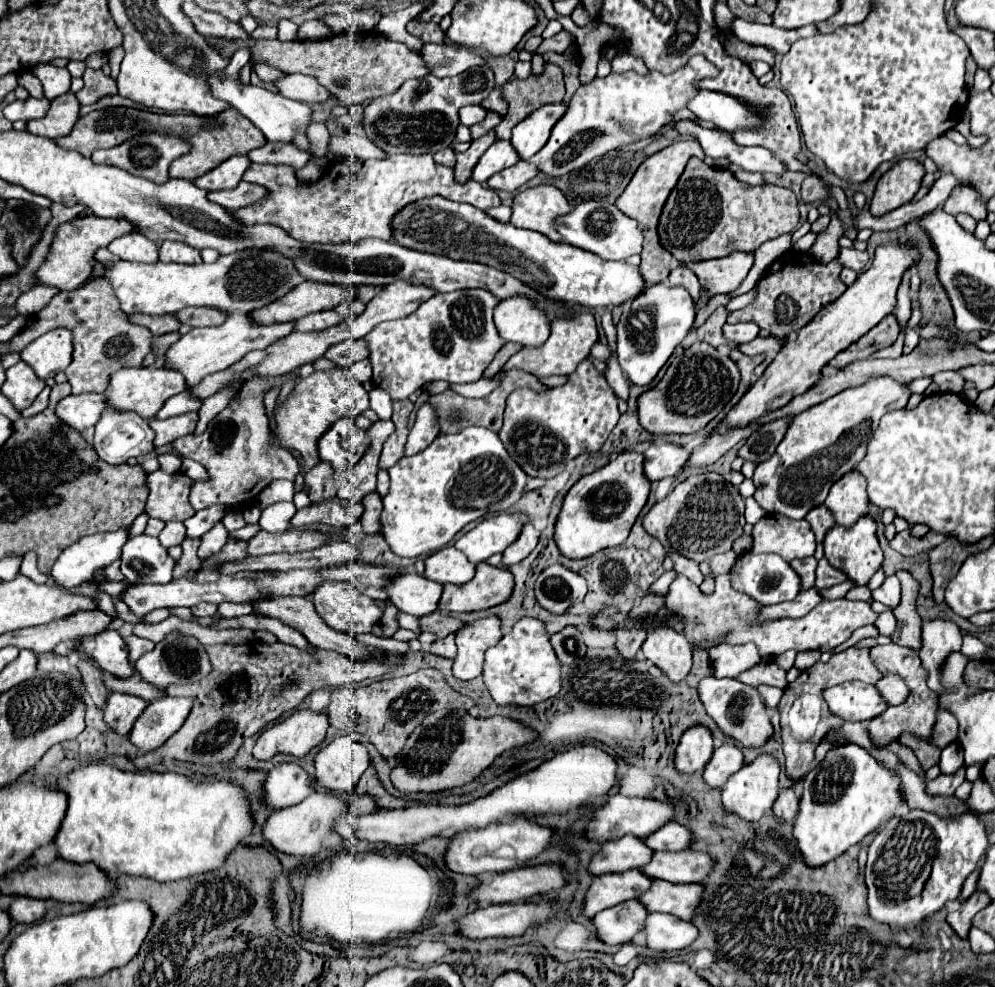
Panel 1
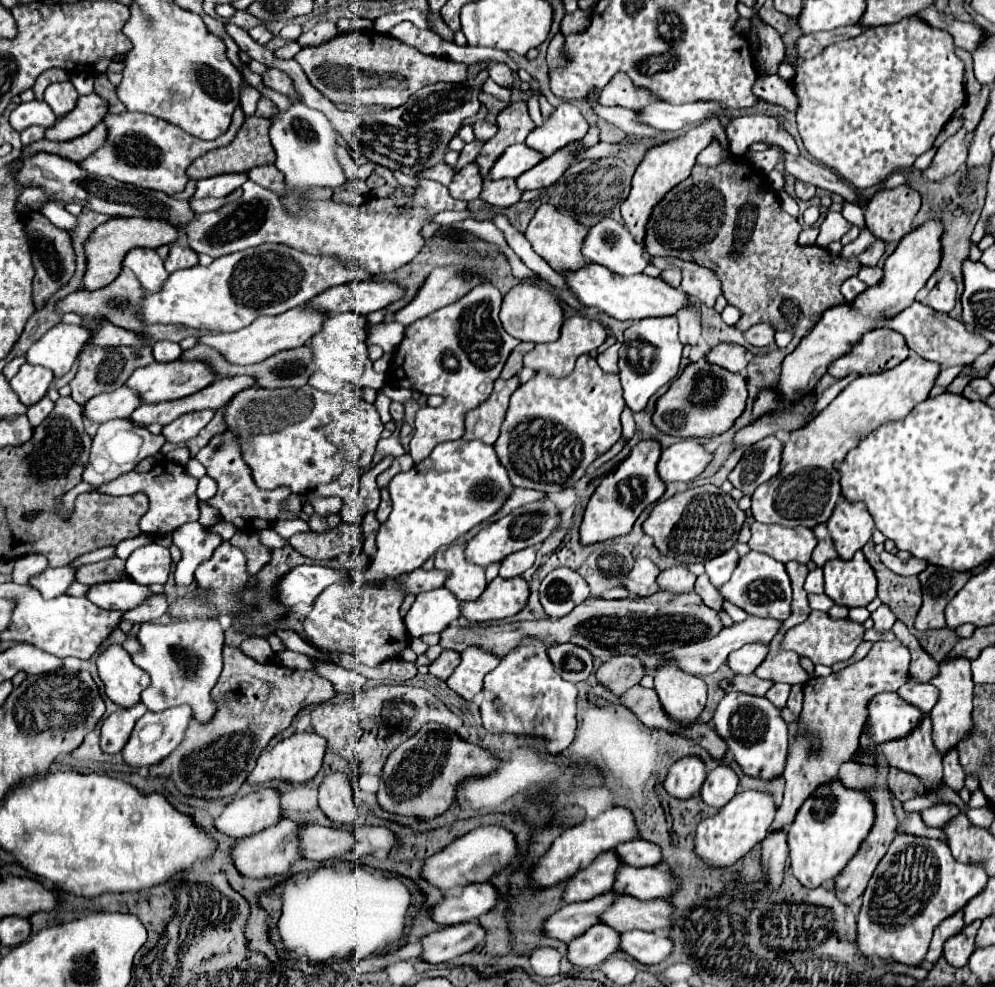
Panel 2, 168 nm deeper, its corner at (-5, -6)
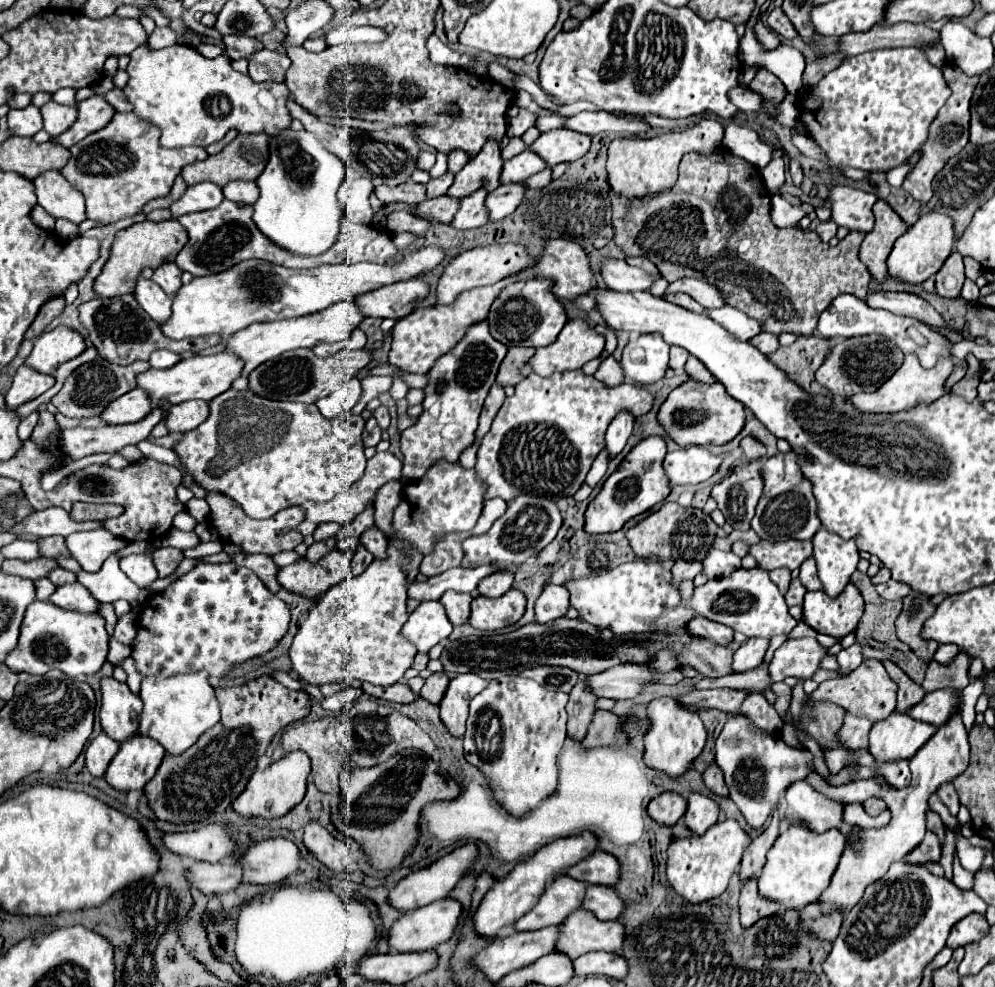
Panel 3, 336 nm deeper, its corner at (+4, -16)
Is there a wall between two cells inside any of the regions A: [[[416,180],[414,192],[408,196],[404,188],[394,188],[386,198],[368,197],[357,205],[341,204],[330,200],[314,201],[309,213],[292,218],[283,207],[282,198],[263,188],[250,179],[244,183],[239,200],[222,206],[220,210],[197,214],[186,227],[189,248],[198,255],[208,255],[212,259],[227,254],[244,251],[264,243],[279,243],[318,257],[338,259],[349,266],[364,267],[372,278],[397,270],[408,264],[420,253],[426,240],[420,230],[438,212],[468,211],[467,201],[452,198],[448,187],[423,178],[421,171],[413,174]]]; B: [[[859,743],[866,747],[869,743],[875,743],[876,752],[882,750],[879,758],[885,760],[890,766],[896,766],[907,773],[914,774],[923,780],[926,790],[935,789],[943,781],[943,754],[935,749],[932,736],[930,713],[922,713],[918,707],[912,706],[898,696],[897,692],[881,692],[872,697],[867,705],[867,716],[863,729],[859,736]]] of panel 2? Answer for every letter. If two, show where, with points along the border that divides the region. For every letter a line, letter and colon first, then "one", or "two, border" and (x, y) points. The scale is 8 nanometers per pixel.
A: one
B: two, border (925, 713), (920, 723), (910, 733), (895, 740), (882, 741), (879, 744), (875, 744)

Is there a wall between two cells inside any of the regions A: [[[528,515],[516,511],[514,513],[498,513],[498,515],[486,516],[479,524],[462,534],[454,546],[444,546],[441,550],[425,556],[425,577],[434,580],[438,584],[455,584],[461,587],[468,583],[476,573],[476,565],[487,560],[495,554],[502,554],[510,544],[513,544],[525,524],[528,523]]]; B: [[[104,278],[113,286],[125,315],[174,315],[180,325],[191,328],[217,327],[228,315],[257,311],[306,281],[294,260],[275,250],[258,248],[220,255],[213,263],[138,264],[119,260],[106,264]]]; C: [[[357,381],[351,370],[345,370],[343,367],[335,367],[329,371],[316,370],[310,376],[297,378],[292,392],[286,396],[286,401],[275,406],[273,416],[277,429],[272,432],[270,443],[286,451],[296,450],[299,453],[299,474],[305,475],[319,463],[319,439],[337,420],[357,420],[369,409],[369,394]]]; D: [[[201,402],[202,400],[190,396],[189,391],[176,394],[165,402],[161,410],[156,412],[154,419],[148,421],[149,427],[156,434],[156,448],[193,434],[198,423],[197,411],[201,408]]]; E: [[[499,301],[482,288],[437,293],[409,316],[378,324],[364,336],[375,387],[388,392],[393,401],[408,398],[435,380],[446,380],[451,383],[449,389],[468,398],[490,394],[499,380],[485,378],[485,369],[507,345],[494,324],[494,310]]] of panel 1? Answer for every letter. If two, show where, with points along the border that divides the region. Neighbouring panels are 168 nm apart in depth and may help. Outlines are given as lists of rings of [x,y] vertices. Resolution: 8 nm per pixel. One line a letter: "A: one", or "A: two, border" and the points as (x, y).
A: two, border (454, 546), (471, 562), (476, 564)
B: two, border (173, 314), (184, 307), (208, 306), (227, 315)
C: one
D: two, border (196, 411), (187, 410), (169, 417), (154, 419)
E: two, border (483, 377), (472, 382), (451, 383)

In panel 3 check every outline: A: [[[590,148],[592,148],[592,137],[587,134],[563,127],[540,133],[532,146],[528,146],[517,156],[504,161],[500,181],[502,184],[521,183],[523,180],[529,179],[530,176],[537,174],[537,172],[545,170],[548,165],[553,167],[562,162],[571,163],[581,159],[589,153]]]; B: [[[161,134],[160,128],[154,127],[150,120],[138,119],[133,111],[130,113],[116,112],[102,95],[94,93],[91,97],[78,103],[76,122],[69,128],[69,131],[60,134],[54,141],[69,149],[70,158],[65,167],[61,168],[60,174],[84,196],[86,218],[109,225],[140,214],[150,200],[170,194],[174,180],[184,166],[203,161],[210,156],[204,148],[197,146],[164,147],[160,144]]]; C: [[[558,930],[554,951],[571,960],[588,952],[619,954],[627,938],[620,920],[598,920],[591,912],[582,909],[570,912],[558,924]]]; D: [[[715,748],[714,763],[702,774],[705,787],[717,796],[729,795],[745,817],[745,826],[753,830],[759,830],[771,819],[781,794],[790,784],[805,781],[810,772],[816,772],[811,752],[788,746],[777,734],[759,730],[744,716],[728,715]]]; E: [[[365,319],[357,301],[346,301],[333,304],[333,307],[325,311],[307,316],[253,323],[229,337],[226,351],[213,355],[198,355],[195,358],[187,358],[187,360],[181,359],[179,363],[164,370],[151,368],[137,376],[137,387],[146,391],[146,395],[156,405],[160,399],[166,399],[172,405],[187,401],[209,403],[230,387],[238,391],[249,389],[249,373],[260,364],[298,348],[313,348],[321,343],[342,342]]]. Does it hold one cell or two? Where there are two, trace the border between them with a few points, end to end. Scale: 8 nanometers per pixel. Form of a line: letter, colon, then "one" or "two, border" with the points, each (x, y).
A: two, border (527, 148), (536, 153), (547, 165)
B: two, border (116, 112), (106, 125), (97, 131), (89, 133), (69, 149)
C: one
D: two, border (715, 762), (722, 771), (723, 781), (728, 794)
E: two, border (226, 351), (231, 351), (243, 360), (241, 372), (232, 381), (232, 386)

